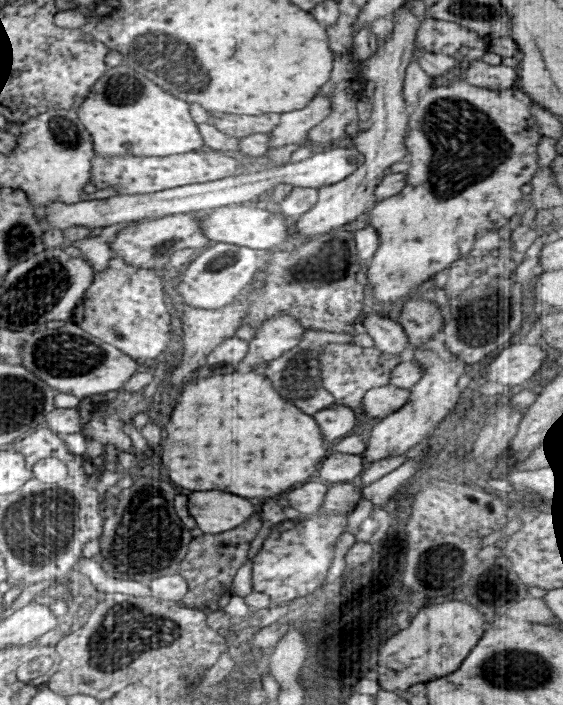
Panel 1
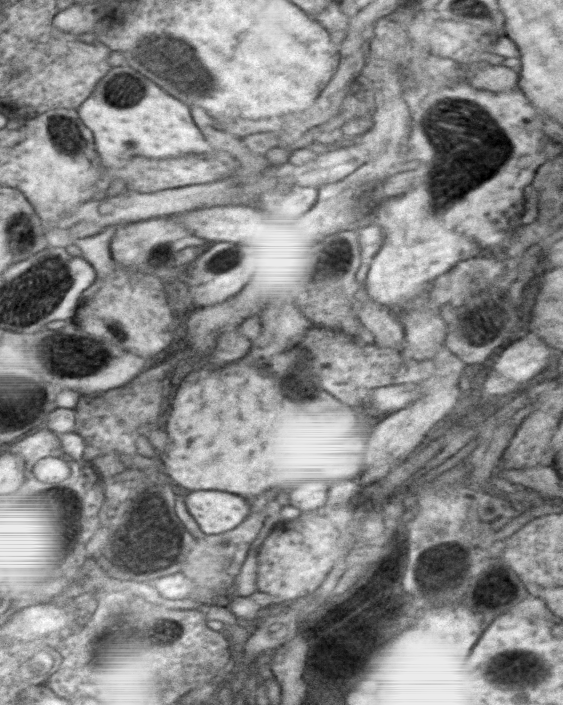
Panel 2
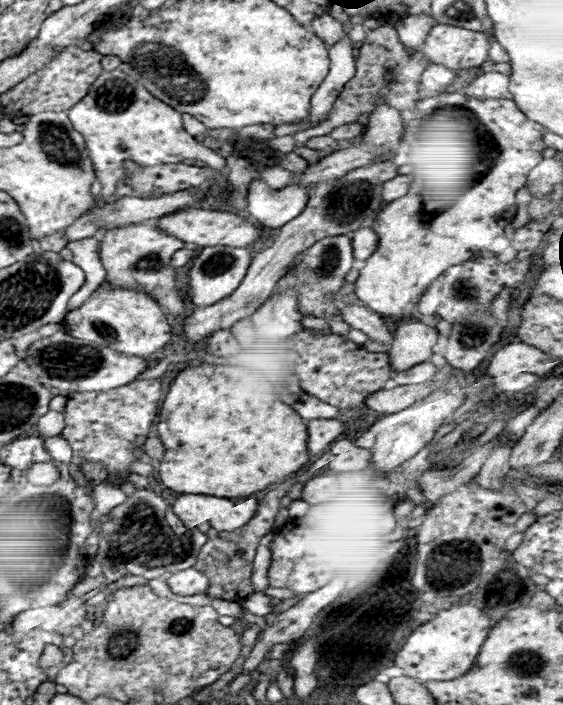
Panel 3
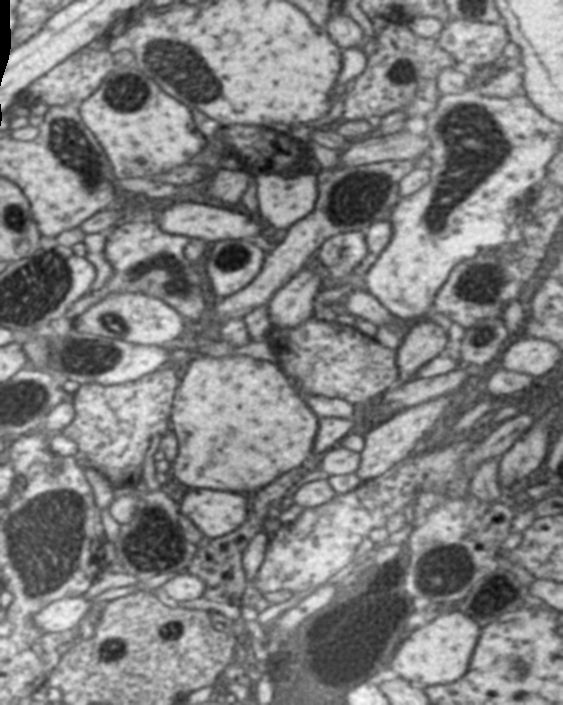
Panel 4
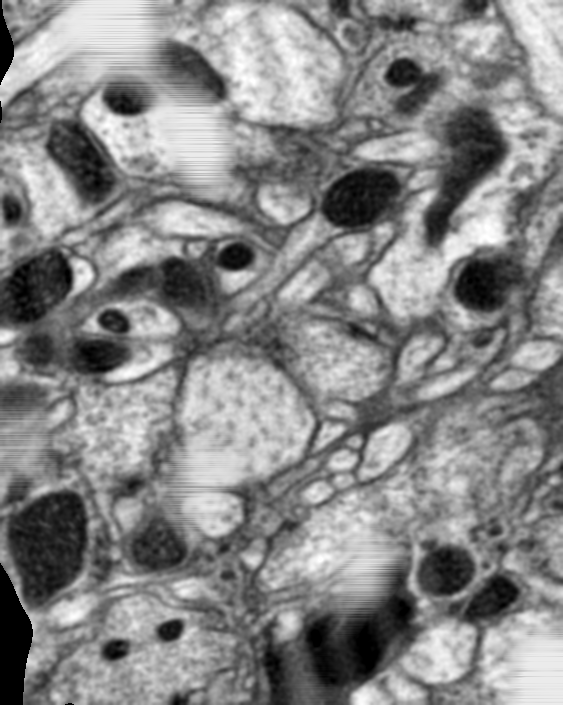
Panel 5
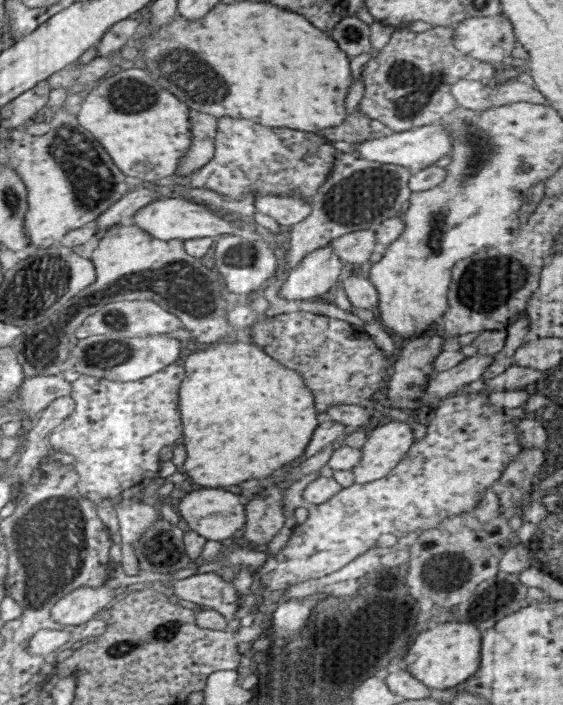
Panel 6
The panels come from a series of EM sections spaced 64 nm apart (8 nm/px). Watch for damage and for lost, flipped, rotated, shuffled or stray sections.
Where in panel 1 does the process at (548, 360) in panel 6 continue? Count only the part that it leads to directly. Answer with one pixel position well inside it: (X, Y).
(515, 365)

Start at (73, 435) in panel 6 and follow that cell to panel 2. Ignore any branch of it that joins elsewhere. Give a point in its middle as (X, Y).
(108, 420)

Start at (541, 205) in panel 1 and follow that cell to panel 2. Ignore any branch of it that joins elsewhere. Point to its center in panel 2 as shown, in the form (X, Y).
(549, 178)

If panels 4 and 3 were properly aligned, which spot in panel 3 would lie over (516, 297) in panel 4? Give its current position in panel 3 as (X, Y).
(506, 301)

